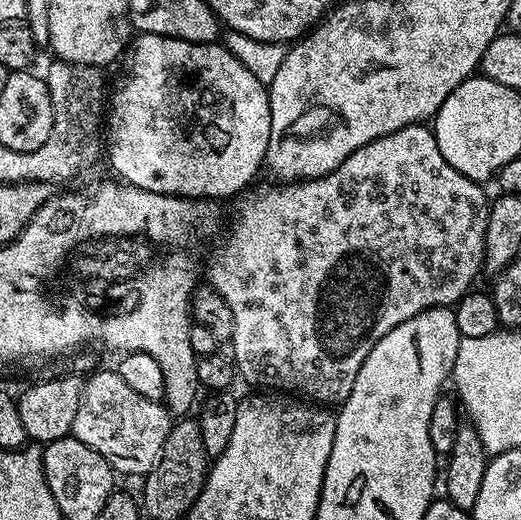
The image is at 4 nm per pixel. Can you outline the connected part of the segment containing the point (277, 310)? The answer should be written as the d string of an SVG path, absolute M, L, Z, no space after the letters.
M423 123L394 130L394 134L386 134L354 150L350 158L343 160L335 170L322 178L276 182L273 185L273 188L260 188L257 192L245 191L235 201L236 217L232 220L232 233L229 234L224 249L212 260L212 265L208 268L207 283L214 290L218 290L222 298L226 298L226 306L230 306L230 314L234 314L230 356L240 380L249 380L252 384L260 383L264 387L261 389L264 390L295 394L320 406L339 406L346 398L350 398L350 390L354 390L354 378L358 370L362 370L366 354L370 354L370 350L374 350L376 343L386 334L390 334L394 326L414 318L428 308L455 305L457 300L468 295L475 285L472 283L475 282L476 275L481 275L484 267L484 243L490 196L480 189L483 187L477 181L466 178L461 172L454 170L454 166L450 166L446 158L442 158L442 150L438 150L435 131Z

